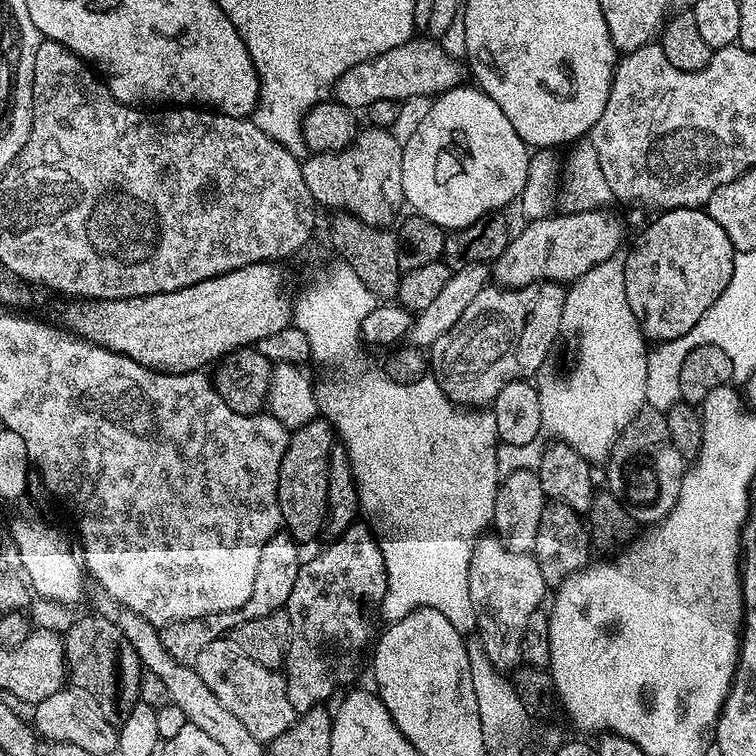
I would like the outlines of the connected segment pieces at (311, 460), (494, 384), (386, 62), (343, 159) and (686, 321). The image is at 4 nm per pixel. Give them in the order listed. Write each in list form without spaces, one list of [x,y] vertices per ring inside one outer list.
[[[317,418],[289,435],[288,449],[278,474],[280,518],[289,536],[297,542],[323,533],[328,518],[328,463],[334,451],[334,429],[327,419]]]
[[[539,280],[533,284],[526,285],[525,288],[501,288],[499,286],[489,286],[482,290],[482,294],[478,294],[478,298],[474,298],[474,302],[470,302],[470,306],[466,306],[466,314],[462,314],[462,318],[458,318],[458,322],[454,322],[454,326],[450,326],[450,330],[446,330],[446,334],[442,334],[442,338],[438,338],[438,342],[434,342],[430,349],[430,372],[435,376],[436,381],[442,386],[442,390],[451,398],[452,403],[457,406],[463,406],[468,410],[480,410],[485,406],[491,405],[496,399],[496,395],[502,390],[502,386],[506,386],[511,380],[522,380],[531,377],[531,372],[536,372],[544,364],[544,359],[548,356],[548,351],[552,348],[552,343],[556,340],[556,335],[562,332],[562,314],[564,313],[564,293],[565,285],[555,284],[552,280]]]
[[[436,38],[407,40],[386,54],[378,54],[358,66],[350,66],[346,74],[336,79],[335,103],[353,110],[367,110],[374,102],[383,100],[404,101],[412,95],[435,98],[442,92],[451,92],[461,87],[460,79],[466,76],[466,68],[459,59],[452,57]]]
[[[364,126],[356,139],[341,152],[317,152],[309,155],[300,165],[306,190],[321,209],[349,212],[375,228],[391,225],[396,211],[405,207],[402,190],[402,141],[387,128]]]
[[[703,207],[670,208],[659,213],[657,220],[652,220],[636,236],[632,249],[624,256],[624,277],[626,278],[626,302],[641,332],[649,341],[659,342],[682,338],[692,330],[695,323],[726,290],[734,271],[736,249],[730,238],[726,238],[726,230],[710,218]]]

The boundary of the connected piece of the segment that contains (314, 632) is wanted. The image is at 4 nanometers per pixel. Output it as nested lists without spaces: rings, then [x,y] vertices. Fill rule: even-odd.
[[[367,523],[350,525],[341,536],[328,543],[332,544],[326,545],[313,560],[305,559],[301,563],[298,579],[294,581],[294,590],[290,590],[286,605],[292,623],[292,637],[282,672],[286,677],[286,694],[290,698],[290,706],[294,706],[297,714],[321,707],[328,702],[324,700],[330,699],[343,684],[355,678],[364,647],[373,643],[372,623],[378,620],[380,603],[388,589],[388,574],[380,542]]]

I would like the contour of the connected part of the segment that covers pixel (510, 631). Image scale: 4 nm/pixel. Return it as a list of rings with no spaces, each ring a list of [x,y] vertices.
[[[481,535],[477,540],[470,558],[470,602],[476,611],[476,632],[480,644],[486,650],[486,658],[498,671],[511,673],[521,663],[520,651],[524,645],[526,626],[530,622],[530,614],[541,607],[546,595],[542,570],[538,566],[535,555],[513,554],[508,551],[503,540],[495,535]]]

